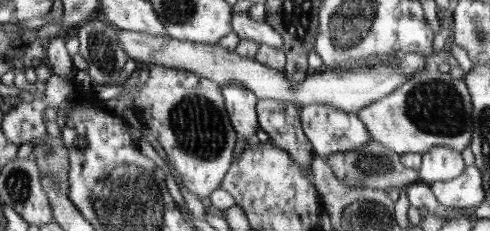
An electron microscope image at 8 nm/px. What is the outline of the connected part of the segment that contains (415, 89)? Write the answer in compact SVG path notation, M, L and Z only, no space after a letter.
M422 70L386 98L358 110L357 116L372 139L396 154L418 152L423 155L437 146L461 153L471 143L472 110L472 99L465 82L452 78L448 72Z

